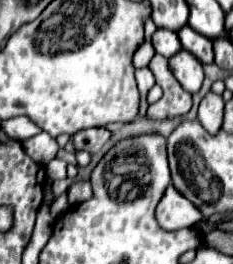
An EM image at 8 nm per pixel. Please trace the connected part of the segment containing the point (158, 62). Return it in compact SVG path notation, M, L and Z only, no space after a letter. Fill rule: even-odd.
M155 54L149 62L149 68L157 80L157 84L163 88L163 96L149 106L151 118L173 118L183 116L191 110L191 94L181 88L181 84L175 80L171 70L167 68L167 58Z

